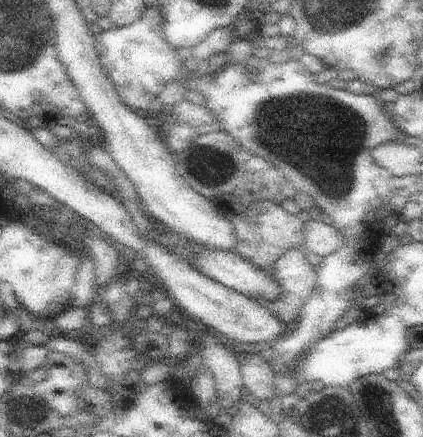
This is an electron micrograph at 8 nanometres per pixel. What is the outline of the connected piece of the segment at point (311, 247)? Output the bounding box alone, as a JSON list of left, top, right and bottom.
[302,219,344,257]

